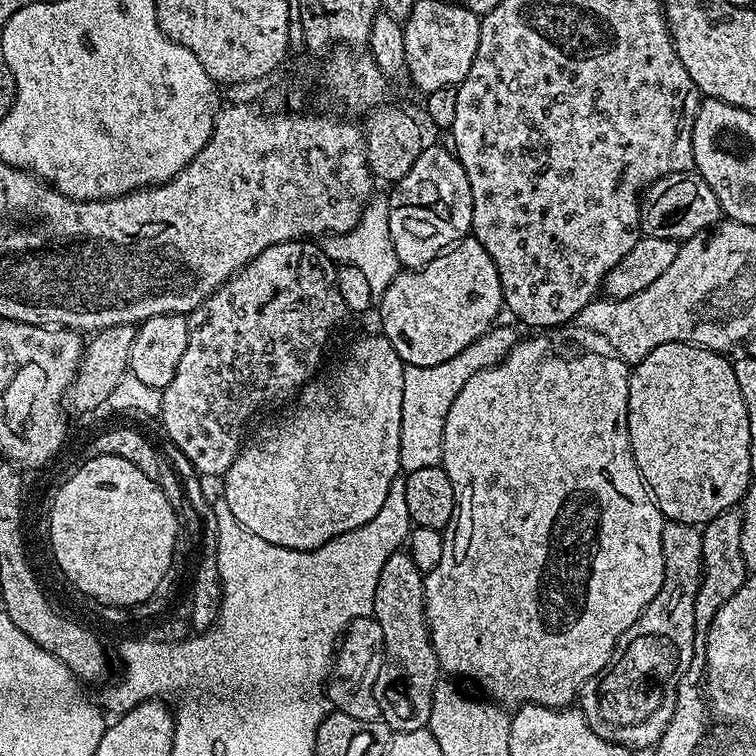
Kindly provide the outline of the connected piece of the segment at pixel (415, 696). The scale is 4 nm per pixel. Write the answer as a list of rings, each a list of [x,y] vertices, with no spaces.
[[[397,550],[386,558],[386,566],[382,566],[382,574],[378,574],[378,586],[374,590],[372,616],[378,622],[378,626],[382,626],[384,643],[384,661],[382,670],[378,670],[378,678],[374,682],[374,698],[378,702],[380,719],[393,733],[427,728],[432,692],[442,676],[442,669],[432,645],[432,635],[428,632],[428,619],[424,613],[424,577],[425,573],[420,572],[418,566],[414,566],[407,551]]]

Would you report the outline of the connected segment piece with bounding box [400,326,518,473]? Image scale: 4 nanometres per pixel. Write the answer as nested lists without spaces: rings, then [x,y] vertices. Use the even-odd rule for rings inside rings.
[[[493,326],[486,334],[482,334],[466,350],[454,354],[454,358],[446,358],[446,362],[438,362],[438,366],[407,365],[404,368],[404,389],[402,390],[402,434],[400,435],[400,467],[405,473],[414,470],[426,470],[426,466],[441,467],[442,434],[446,426],[446,414],[450,414],[450,406],[454,406],[454,398],[478,374],[478,370],[486,370],[502,358],[510,354],[510,350],[518,342],[518,335],[512,328]]]

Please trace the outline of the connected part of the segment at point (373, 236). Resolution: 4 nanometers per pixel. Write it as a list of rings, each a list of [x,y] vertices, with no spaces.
[[[380,194],[373,195],[367,204],[363,205],[360,220],[348,232],[328,234],[319,241],[320,249],[337,265],[349,264],[358,266],[370,285],[370,294],[379,298],[390,286],[390,282],[402,271],[398,262],[398,254],[394,254],[394,242],[390,242],[390,214],[387,199]]]

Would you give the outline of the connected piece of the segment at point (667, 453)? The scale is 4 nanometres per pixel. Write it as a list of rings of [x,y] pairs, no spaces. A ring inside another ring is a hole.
[[[666,342],[650,350],[650,354],[639,357],[635,364],[628,374],[628,437],[634,454],[634,462],[642,478],[648,484],[648,491],[656,500],[665,521],[677,520],[683,524],[703,526],[714,518],[718,518],[718,514],[735,509],[743,501],[749,484],[753,483],[754,474],[750,470],[750,418],[746,414],[746,402],[742,398],[738,378],[734,378],[732,360],[727,355],[709,348],[701,348],[698,344]]]

